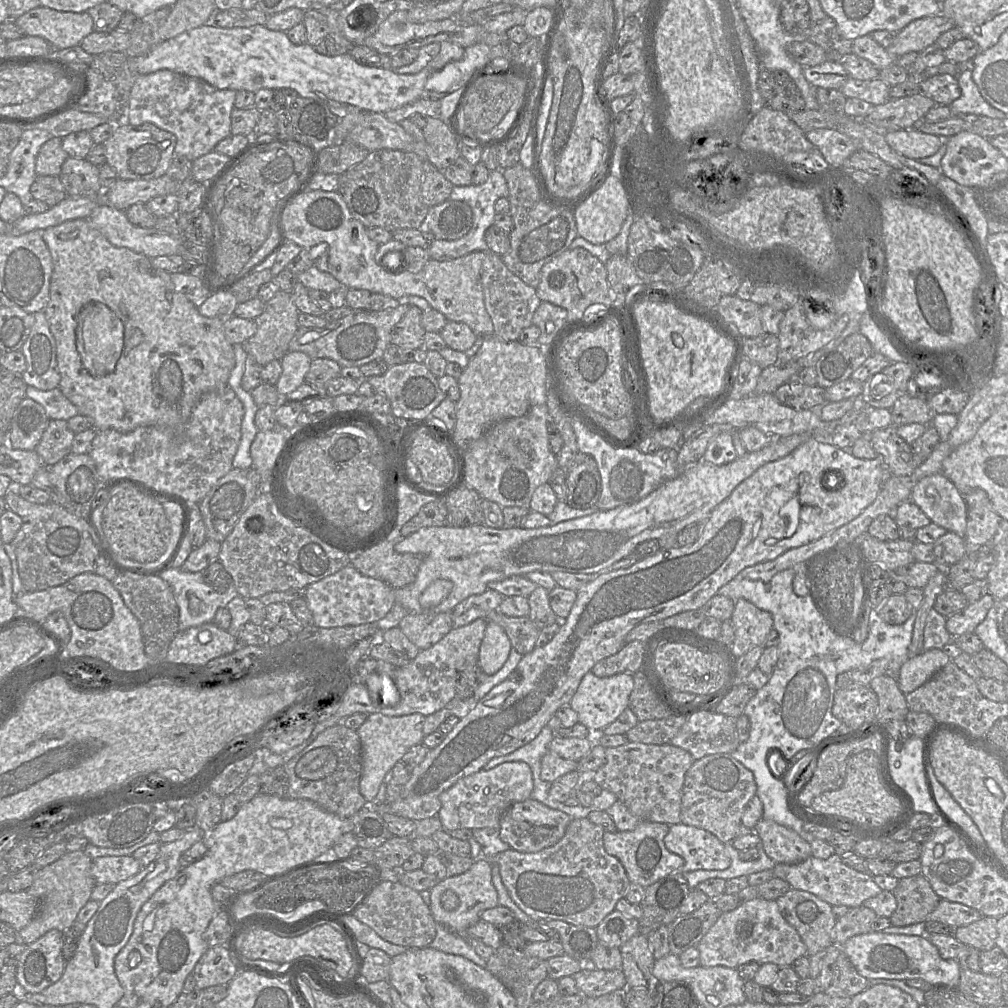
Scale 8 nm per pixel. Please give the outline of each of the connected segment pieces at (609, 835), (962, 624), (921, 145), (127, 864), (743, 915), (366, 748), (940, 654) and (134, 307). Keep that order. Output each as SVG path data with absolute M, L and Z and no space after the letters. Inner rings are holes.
M640 821L632 831L604 832L604 849L621 862L630 883L646 888L673 872L683 872L683 858L670 852L664 844L669 827L666 823Z
M987 593L981 599L969 603L962 611L947 617L946 629L952 636L974 633L976 627L986 618L996 600Z
M915 128L889 131L885 140L899 154L916 160L932 156L941 146L939 136L923 133Z
M131 855L101 856L92 860L91 876L96 884L115 885L134 876L140 869L141 865Z
M760 897L722 913L698 943L697 949L701 966L735 969L748 962L757 962L759 965L773 963L780 968L791 967L796 959L807 955L806 945L795 928L784 919L776 901Z
M381 713L368 715L365 722L356 730L362 747L362 774L359 790L367 804L373 804L380 785L387 772L416 744L422 743L425 717L419 713L404 716L386 716Z
M941 649L923 651L909 658L900 668L897 684L906 695L925 682L951 661Z
M84 218L66 221L60 225L47 228L43 231L42 236L53 261L53 272L50 279L50 298L44 313L56 343L57 365L61 376L59 389L77 407L79 414L92 420L95 430L116 430L127 433L143 426L175 426L189 418L194 407L205 394L228 386L228 379L235 365L235 354L233 345L227 341L224 333L224 320L202 316L198 311L199 307L196 307L184 293L175 290L170 276L171 273L155 268L151 263L151 259L143 254L136 253L128 248L112 245L100 231L95 229ZM89 302L105 304L118 316L124 325L124 346L115 370L101 378L92 378L87 373L76 345L78 317L84 305Z

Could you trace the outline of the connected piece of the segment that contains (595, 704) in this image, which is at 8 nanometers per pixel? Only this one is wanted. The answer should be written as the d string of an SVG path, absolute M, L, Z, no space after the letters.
M589 671L582 678L569 705L578 714L578 722L587 727L589 731L603 731L628 707L633 686L633 674L619 673L610 677L600 678L594 675L592 671Z

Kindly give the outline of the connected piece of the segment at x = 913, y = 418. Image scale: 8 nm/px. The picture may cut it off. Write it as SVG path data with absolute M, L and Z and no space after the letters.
M907 393L898 398L890 410L894 426L911 423L931 424L936 414L927 400L909 396Z

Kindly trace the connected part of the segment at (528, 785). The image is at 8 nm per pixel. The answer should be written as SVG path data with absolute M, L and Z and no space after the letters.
M505 762L458 780L440 795L438 817L446 831L492 828L500 825L503 813L513 804L531 798L534 788L532 770L525 762Z

